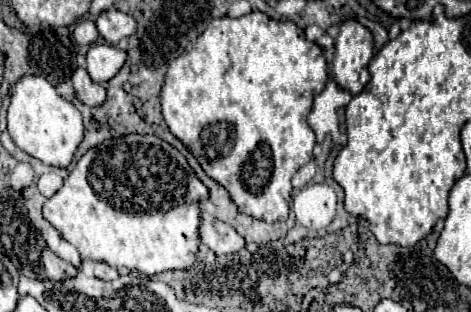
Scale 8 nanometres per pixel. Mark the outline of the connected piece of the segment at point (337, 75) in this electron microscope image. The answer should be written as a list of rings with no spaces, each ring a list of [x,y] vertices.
[[[346,20],[336,36],[336,56],[332,62],[332,78],[340,88],[352,94],[362,92],[370,80],[368,64],[374,56],[372,32],[356,20]]]

